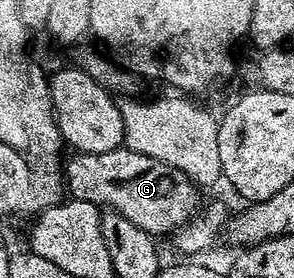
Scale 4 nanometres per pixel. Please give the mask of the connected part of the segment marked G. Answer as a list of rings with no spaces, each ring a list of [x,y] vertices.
[[[128,147],[108,150],[104,154],[74,154],[64,164],[64,184],[76,200],[93,200],[118,211],[140,230],[151,234],[171,233],[182,227],[199,211],[199,185],[171,164]]]

